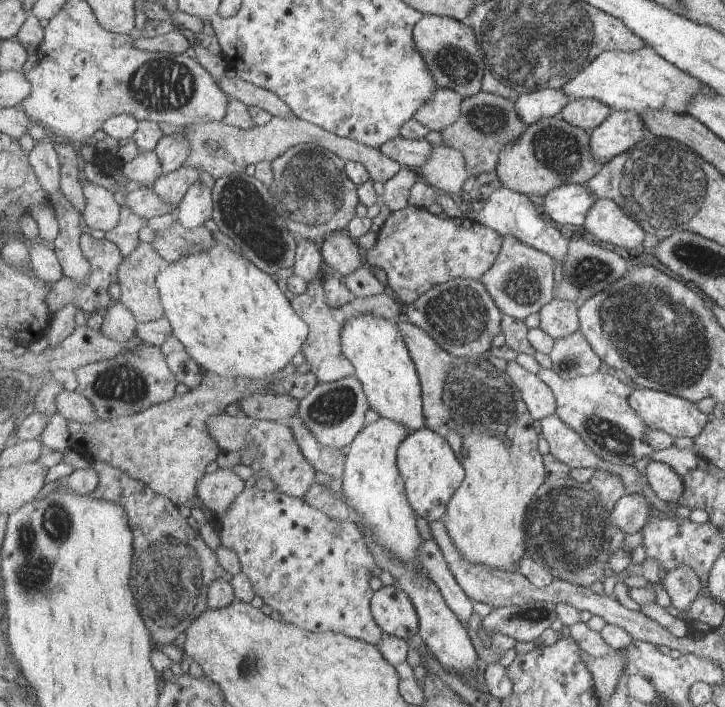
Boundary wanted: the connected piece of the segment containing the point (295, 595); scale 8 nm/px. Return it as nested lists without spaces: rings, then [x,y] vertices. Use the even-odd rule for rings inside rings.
[[[256,487],[245,489],[237,499],[234,500],[234,504],[226,510],[221,516],[218,516],[221,521],[221,528],[218,536],[221,540],[221,544],[230,550],[234,550],[237,554],[242,567],[242,572],[247,573],[250,579],[253,581],[256,594],[263,598],[267,606],[271,607],[271,610],[279,611],[284,621],[293,623],[294,626],[305,627],[306,629],[317,631],[318,633],[343,633],[347,636],[370,642],[375,646],[382,641],[385,637],[384,630],[379,626],[379,623],[375,620],[372,613],[372,601],[374,600],[375,591],[371,590],[369,586],[369,580],[371,580],[371,570],[378,566],[374,554],[371,552],[370,546],[366,543],[366,538],[360,529],[360,526],[354,519],[350,518],[343,522],[335,518],[331,518],[327,513],[319,510],[317,507],[311,506],[306,499],[300,499],[299,497],[293,497],[287,495],[281,491],[263,491],[258,490]]]

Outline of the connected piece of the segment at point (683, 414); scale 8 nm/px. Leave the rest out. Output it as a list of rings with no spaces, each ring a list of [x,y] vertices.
[[[636,385],[634,391],[630,394],[629,400],[630,405],[646,420],[651,429],[666,430],[675,438],[686,436],[693,440],[696,439],[709,420],[708,416],[704,415],[689,398],[656,391],[649,387]]]

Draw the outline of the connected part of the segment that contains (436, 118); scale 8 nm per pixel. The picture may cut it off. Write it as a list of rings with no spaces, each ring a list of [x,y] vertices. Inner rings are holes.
[[[439,88],[434,98],[414,118],[430,130],[442,132],[461,118],[464,100],[460,91]]]

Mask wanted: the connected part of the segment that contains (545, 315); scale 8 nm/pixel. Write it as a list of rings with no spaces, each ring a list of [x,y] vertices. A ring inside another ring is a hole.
[[[554,298],[540,310],[539,327],[555,340],[567,338],[580,329],[579,311],[576,302]]]

